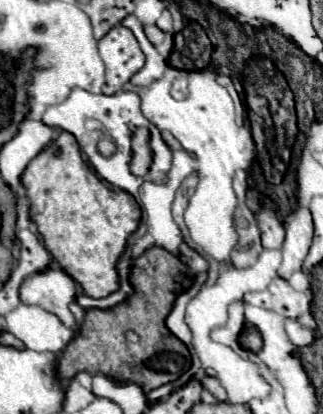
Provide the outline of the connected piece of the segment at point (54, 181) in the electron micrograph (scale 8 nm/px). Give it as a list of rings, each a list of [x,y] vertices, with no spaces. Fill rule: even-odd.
[[[61,132],[23,172],[23,186],[31,200],[35,220],[45,248],[57,258],[63,270],[83,286],[91,298],[105,298],[119,290],[117,262],[127,248],[129,236],[139,228],[141,208],[129,192],[103,184],[81,158],[77,140]]]

